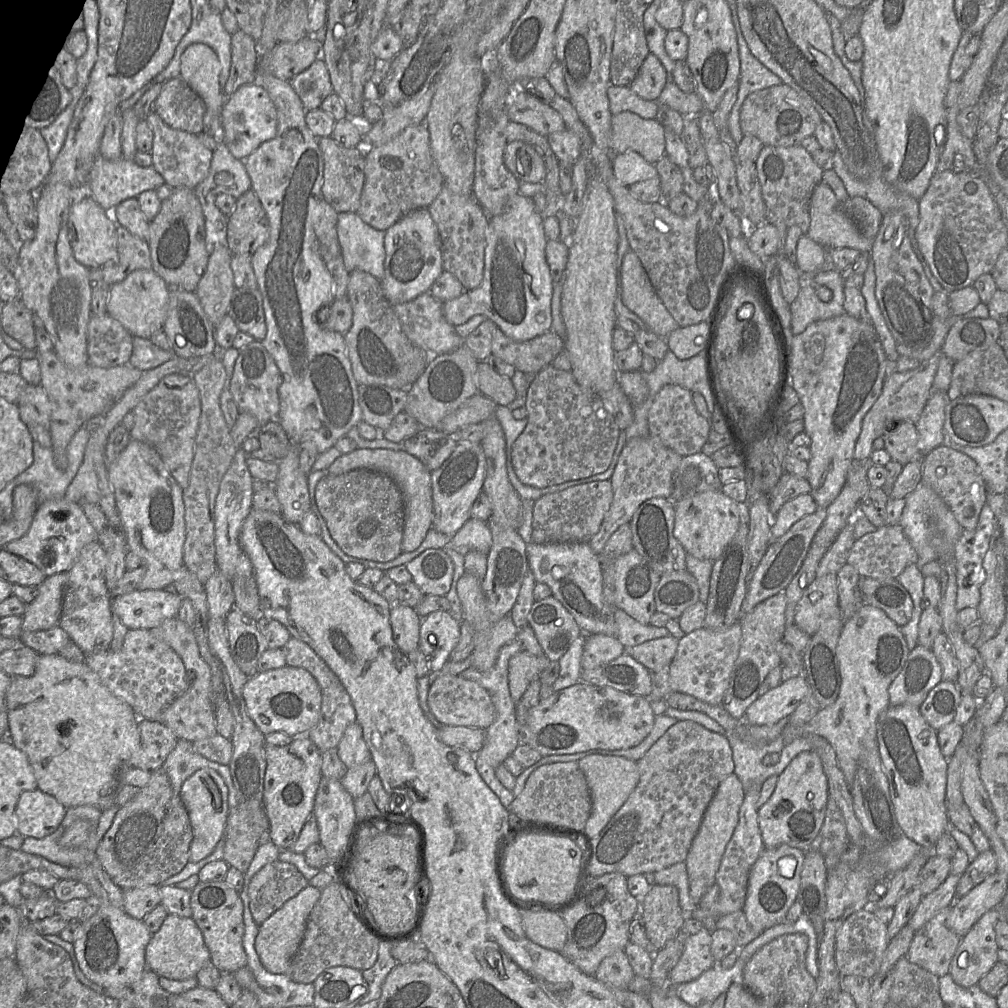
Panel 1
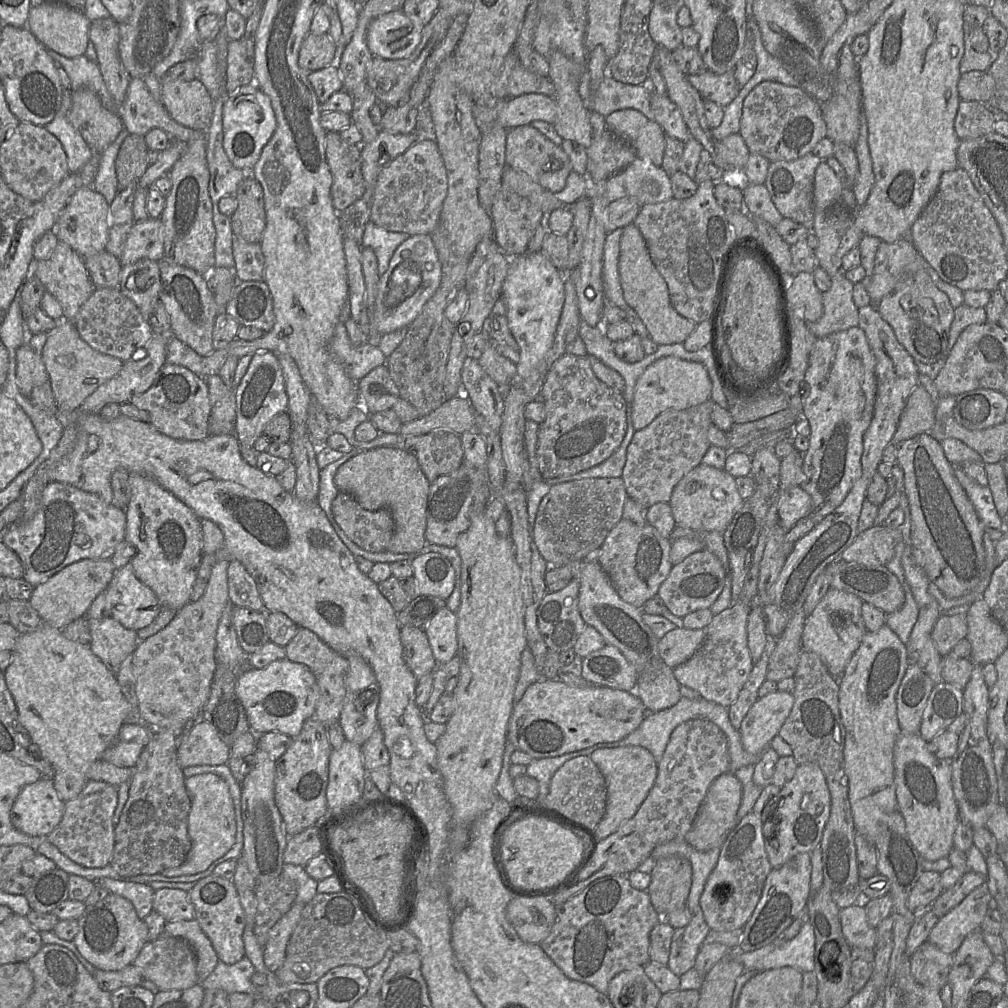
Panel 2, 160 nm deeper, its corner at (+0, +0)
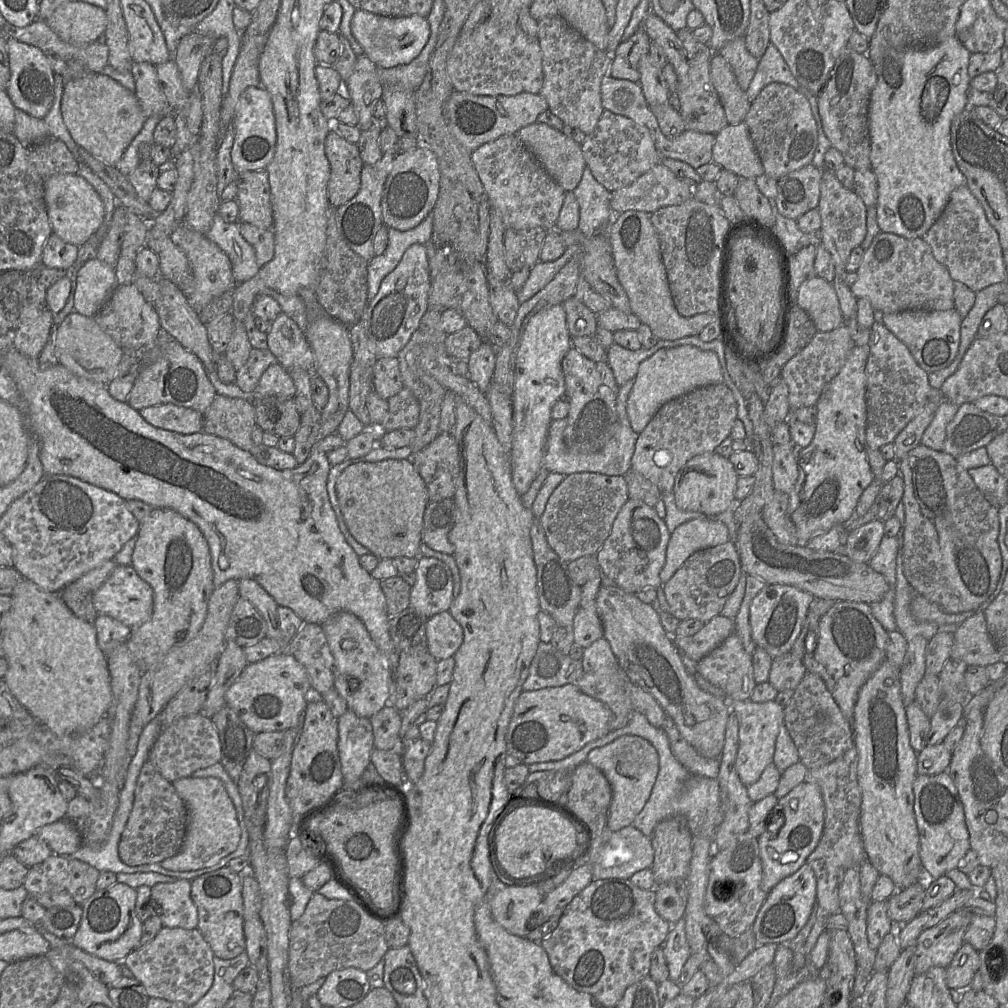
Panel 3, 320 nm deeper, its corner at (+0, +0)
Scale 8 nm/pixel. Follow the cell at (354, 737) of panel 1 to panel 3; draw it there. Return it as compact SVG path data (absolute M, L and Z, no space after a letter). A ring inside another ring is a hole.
M337 612L321 626L334 657L334 688L345 699L349 710L370 719L394 694L394 677L388 659L378 649L363 622L350 612ZM350 679L359 680L360 687L351 689Z

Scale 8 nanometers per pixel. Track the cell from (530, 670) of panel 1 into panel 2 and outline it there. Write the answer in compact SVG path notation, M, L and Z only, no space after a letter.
M560 679L538 680L531 684L522 699L514 704L507 740L516 749L528 753L534 759L556 757L590 748L598 743L620 741L640 726L645 715L646 707L635 692L595 684L583 688L571 687Z

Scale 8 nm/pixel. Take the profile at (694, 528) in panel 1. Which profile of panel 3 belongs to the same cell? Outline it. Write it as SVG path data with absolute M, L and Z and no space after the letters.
M714 451L697 455L691 458L675 477L673 494L676 505L681 510L706 515L722 513L738 503L735 498L738 477L729 458Z

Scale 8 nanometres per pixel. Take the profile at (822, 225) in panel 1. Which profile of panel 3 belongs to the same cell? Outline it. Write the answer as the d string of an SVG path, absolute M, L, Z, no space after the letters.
M953 35L931 47L887 49L880 62L874 64L877 82L870 96L868 119L871 169L878 191L876 219L882 232L907 239L922 238L943 212L951 192L967 185L952 152L951 124L968 107L970 54Z

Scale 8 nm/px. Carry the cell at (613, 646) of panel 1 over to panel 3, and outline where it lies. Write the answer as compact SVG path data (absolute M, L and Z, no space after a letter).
M595 600L584 607L579 607L573 622L574 643L587 648L603 638L603 627L598 616Z

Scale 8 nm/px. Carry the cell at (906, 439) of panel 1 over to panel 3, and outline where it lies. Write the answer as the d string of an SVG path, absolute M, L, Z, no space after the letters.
M919 444L898 461L904 482L903 572L917 594L949 614L978 610L995 591L1002 568L998 544L1000 522L998 508L980 492L968 471L944 451Z

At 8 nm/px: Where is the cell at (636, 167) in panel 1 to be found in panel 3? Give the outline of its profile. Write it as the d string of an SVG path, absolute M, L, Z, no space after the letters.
M659 162L630 185L612 191L610 207L615 214L629 210L652 214L662 207L681 204L690 199L693 197L693 189L693 187L680 180L670 169Z

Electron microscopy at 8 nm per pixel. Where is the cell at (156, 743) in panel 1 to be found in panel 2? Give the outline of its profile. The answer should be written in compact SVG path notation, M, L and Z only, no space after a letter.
M124 723L117 740L104 751L101 759L118 767L135 767L152 731L144 723Z

